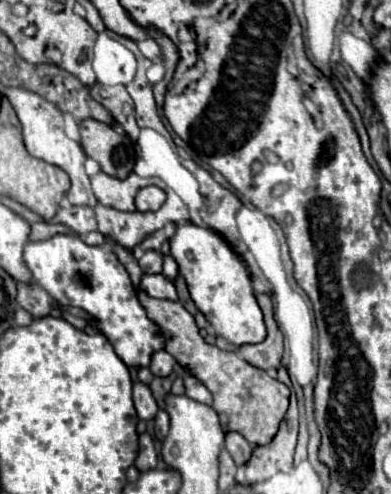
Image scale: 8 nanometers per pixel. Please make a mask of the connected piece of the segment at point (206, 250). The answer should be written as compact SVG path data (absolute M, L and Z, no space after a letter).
M195 224L177 226L177 232L169 242L171 256L187 282L191 300L213 326L215 334L237 348L245 344L263 342L267 336L263 312L255 300L251 276L247 268L239 262L239 258L233 254L231 246L221 236Z

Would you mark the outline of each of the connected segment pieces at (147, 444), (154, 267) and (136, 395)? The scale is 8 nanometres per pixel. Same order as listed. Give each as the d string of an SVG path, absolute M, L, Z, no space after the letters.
M145 432L139 436L139 456L135 460L135 466L145 472L157 466L157 450L153 446L153 438Z
M145 252L141 258L139 258L139 266L143 270L143 274L161 274L161 268L163 268L163 254L161 252Z
M139 380L133 384L133 402L141 420L151 420L159 410L151 388Z

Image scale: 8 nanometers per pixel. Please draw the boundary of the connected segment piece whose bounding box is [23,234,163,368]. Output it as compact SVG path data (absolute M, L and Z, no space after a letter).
M55 234L49 240L27 242L23 260L33 280L39 282L55 302L61 306L83 308L95 316L95 322L89 324L109 338L127 366L149 366L151 352L163 348L163 334L159 334L159 326L147 318L139 304L125 266L113 252L105 252L103 248L105 246L89 246L81 238Z

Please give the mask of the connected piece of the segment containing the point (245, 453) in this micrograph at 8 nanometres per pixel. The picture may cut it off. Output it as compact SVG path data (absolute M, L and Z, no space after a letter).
M229 432L225 436L225 448L229 450L229 454L231 454L231 458L235 460L237 466L247 464L251 454L253 454L253 446L241 434L237 434L237 432Z

